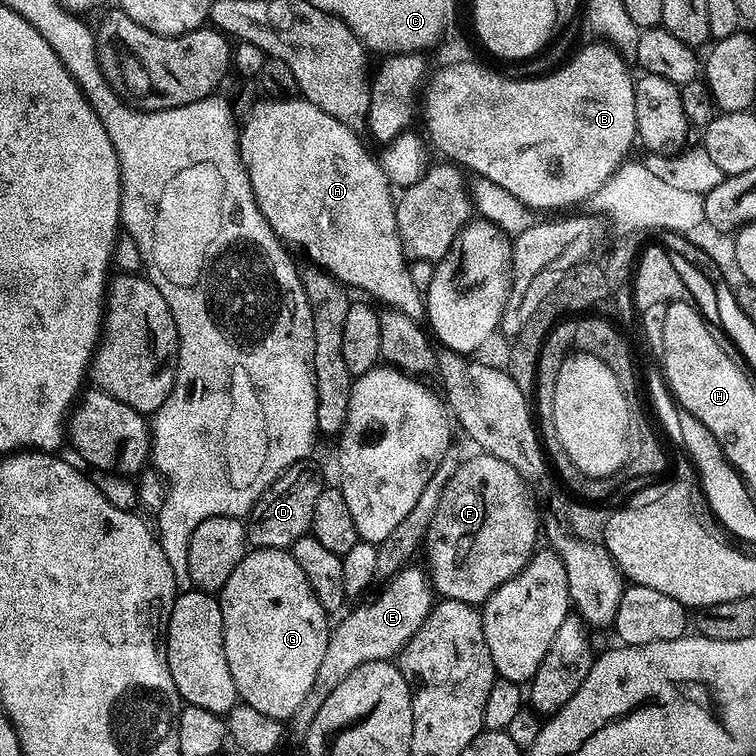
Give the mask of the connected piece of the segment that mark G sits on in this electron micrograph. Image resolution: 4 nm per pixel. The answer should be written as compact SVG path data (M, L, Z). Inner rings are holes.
M283 548L249 551L242 562L234 566L234 574L226 578L226 586L222 586L218 599L222 610L226 662L230 662L230 678L234 678L237 697L266 718L291 721L306 694L310 694L310 686L314 686L318 666L326 654L330 631L329 613L324 611L318 598L314 598L314 590L310 590L302 566L294 562L291 551Z

